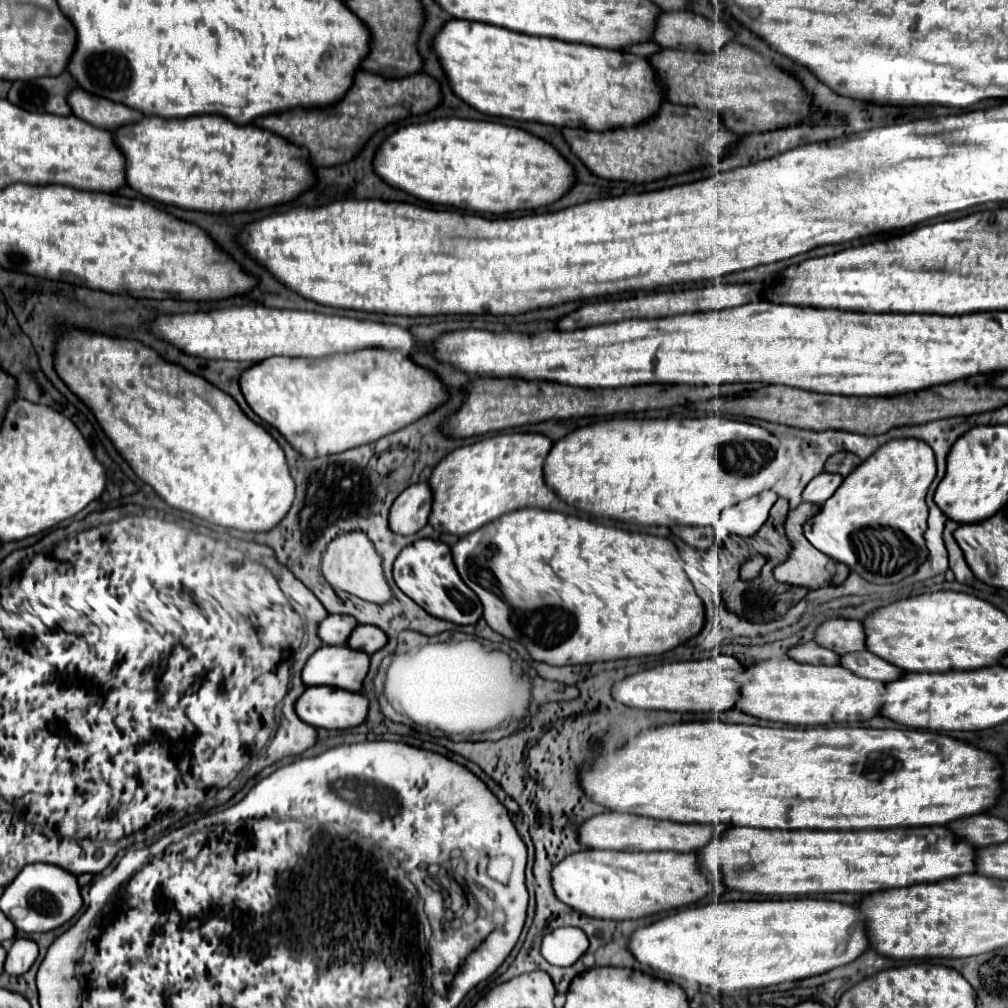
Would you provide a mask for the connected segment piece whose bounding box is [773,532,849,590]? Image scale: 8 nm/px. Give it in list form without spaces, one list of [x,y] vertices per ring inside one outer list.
[[[803,532],[801,540],[789,540],[789,542],[791,542],[789,558],[783,564],[775,566],[773,570],[775,580],[813,590],[841,584],[849,576],[849,568],[845,564],[831,560],[815,546],[811,546],[811,542],[803,536]]]

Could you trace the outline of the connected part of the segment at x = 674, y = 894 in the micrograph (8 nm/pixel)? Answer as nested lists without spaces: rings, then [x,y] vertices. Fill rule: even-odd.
[[[583,850],[565,856],[551,870],[551,886],[555,896],[569,908],[591,916],[591,918],[611,918],[611,920],[635,920],[663,910],[673,910],[687,906],[707,896],[709,892],[723,892],[721,884],[715,884],[697,868],[695,852],[615,852],[615,850]]]

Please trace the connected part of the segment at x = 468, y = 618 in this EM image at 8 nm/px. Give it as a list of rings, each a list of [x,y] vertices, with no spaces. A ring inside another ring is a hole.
[[[423,538],[405,546],[393,564],[393,580],[411,600],[415,600],[425,612],[435,618],[455,624],[475,624],[481,618],[481,602],[459,578],[451,548],[439,540]]]

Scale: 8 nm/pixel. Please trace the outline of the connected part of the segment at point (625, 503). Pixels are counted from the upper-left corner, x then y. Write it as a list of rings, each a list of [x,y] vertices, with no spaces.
[[[707,416],[702,418],[678,418],[666,417],[656,419],[633,419],[627,417],[612,417],[601,420],[593,426],[579,427],[575,432],[567,434],[565,438],[555,442],[553,452],[549,452],[549,460],[545,460],[545,476],[549,476],[549,484],[553,484],[553,490],[561,500],[567,504],[595,514],[595,516],[607,516],[613,520],[621,522],[633,522],[641,526],[713,526],[719,520],[719,514],[725,508],[731,508],[739,504],[741,500],[747,500],[751,496],[761,494],[763,490],[771,490],[777,480],[781,480],[789,470],[789,456],[787,448],[773,436],[769,430],[763,426],[751,424],[751,422],[737,422],[737,420],[727,420],[721,416]]]

